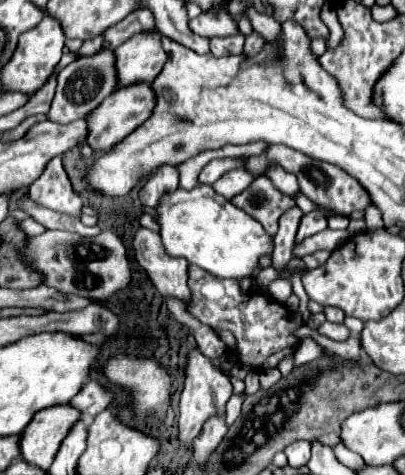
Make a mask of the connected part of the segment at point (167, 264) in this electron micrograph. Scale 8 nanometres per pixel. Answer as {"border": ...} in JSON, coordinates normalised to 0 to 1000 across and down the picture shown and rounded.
{"border":[[[346,482],[331,495],[331,528],[341,558],[365,575],[375,600],[400,625],[435,625],[454,642],[474,629],[464,604],[464,549],[420,541],[405,528],[390,491]]]}

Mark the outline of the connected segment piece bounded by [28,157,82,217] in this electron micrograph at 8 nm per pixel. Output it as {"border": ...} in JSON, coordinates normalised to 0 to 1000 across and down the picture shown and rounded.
{"border":[[[133,331],[114,347],[109,364],[69,394],[69,411],[84,427],[128,444],[178,457],[202,453],[202,419],[183,406],[148,331]]]}

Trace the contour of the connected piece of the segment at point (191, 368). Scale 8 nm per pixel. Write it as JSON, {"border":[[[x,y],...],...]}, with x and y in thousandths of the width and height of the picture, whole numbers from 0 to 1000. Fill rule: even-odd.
{"border":[[[489,731],[469,735],[459,747],[459,773],[454,773],[454,819],[444,827],[444,882],[440,882],[440,933],[444,945],[469,949],[479,920],[494,912],[504,886],[533,869],[553,869],[553,853],[573,832],[573,806],[568,798],[528,773],[528,764],[494,743]]]}

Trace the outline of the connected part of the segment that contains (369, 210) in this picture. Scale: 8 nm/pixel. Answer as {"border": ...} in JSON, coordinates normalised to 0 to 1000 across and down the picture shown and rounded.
{"border":[[[914,432],[904,438],[899,444],[899,463],[904,467],[906,486],[911,491],[948,478],[941,446],[923,432]]]}

